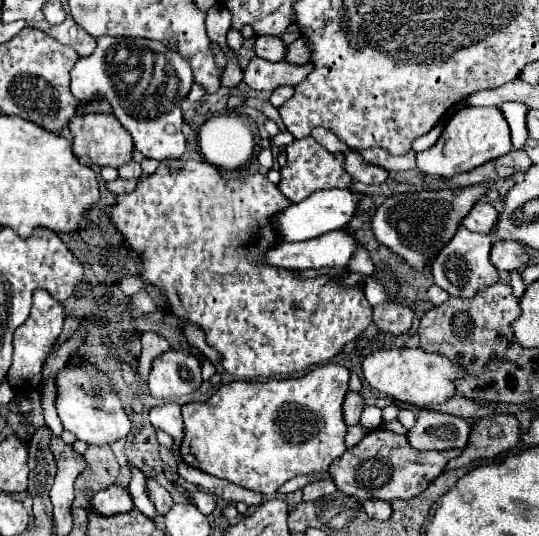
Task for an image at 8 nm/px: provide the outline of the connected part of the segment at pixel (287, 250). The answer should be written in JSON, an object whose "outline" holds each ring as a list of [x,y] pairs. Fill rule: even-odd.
{"outline":[[[338,229],[334,233],[324,233],[314,241],[300,243],[278,243],[266,251],[264,261],[270,267],[282,267],[292,271],[302,269],[322,269],[322,267],[346,267],[356,249],[354,237]]]}

